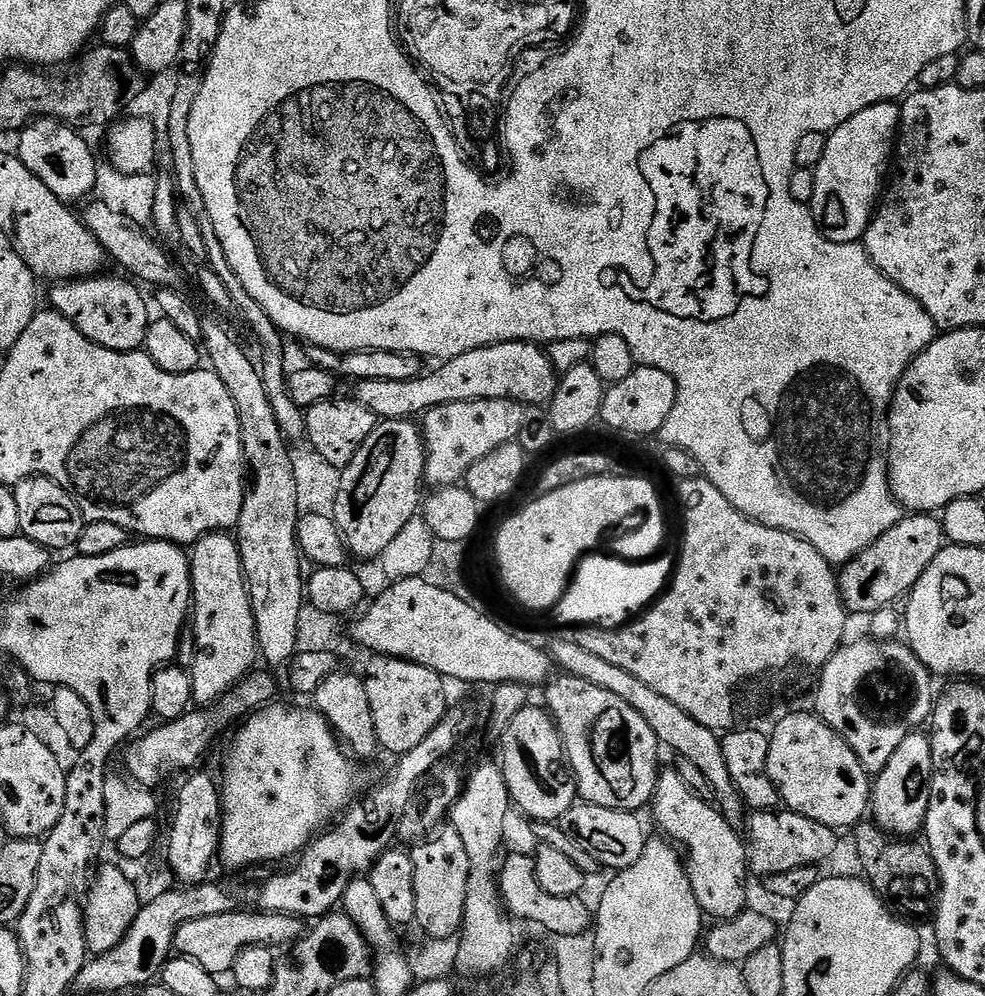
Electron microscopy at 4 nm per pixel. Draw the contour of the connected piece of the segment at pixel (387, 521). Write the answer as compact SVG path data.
M411 419L382 420L362 442L358 454L342 469L341 486L331 514L344 538L345 549L360 560L375 561L390 546L402 526L422 508L420 487L425 487L424 437Z

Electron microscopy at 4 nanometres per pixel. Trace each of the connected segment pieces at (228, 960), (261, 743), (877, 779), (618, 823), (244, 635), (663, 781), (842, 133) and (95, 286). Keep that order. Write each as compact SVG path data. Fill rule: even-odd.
M237 910L227 912L226 914L214 914L214 918L194 918L193 921L186 922L176 932L175 951L179 955L185 956L187 960L198 962L198 966L202 966L202 970L206 970L212 976L220 978L223 977L223 972L224 975L231 973L234 962L238 958L238 954L242 954L242 950L253 948L259 944L265 945L273 950L279 950L283 944L285 946L295 944L302 935L302 927L300 928L301 921L295 916L287 916L281 912L248 911L252 912Z
M265 706L251 713L235 729L236 737L224 756L224 780L222 776L219 781L222 815L218 860L228 868L248 868L251 864L276 864L279 860L291 861L362 792L360 783L363 782L364 776L356 765L359 763L342 747L324 715L311 707L276 707Z
M917 730L902 738L902 746L894 750L894 758L886 762L882 771L875 773L870 801L870 816L877 828L893 838L912 838L921 831L928 813L930 802L930 782L932 781L932 741L923 731Z
M577 802L570 810L566 810L566 814L562 814L558 826L564 831L566 838L570 838L570 842L574 842L580 849L586 850L590 858L597 860L601 869L619 870L634 866L634 862L642 858L646 835L644 836L644 824L640 818L634 812Z
M227 531L207 532L191 545L190 563L190 632L192 628L192 640L196 643L196 657L190 663L192 698L197 705L207 706L215 704L219 696L229 692L257 667L256 623L248 597L240 545Z
M664 770L661 771L660 781L656 783L656 792L652 795L651 812L653 818L656 819L657 826L665 832L661 833L673 845L682 849L683 855L686 857L686 867L690 886L694 890L694 898L698 898L698 906L705 917L719 922L729 920L745 912L747 906L746 888L750 880L748 850L741 833L740 836L736 833L737 829L723 816L719 807L698 798L698 794L694 794L694 790L690 790L690 786L686 786L686 782L682 782L682 778L675 770Z
M889 102L866 106L866 110L854 114L854 118L846 118L842 126L827 133L822 162L818 162L814 169L814 198L810 207L816 227L830 242L855 244L863 241L864 231L872 221L890 172L899 130L900 104Z
M92 274L55 285L51 307L66 317L90 342L106 350L135 352L143 349L146 330L150 323L148 304L131 279L119 280L116 276Z

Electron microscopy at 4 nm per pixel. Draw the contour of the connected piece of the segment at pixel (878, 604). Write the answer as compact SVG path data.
M904 514L900 521L878 542L866 546L839 569L840 596L844 600L844 607L849 613L864 612L871 614L883 608L893 607L896 599L907 597L912 587L926 574L926 566L938 558L938 554L946 546L944 527L939 519L932 514Z

